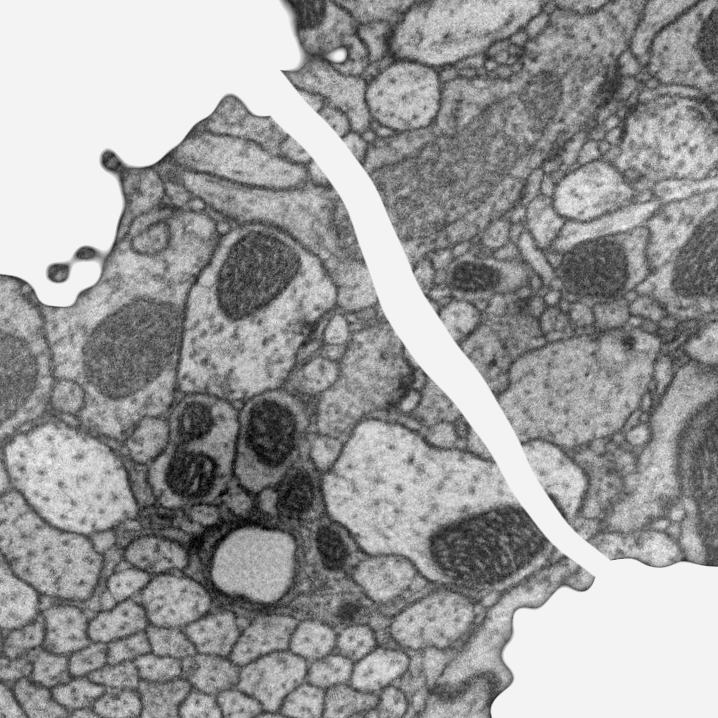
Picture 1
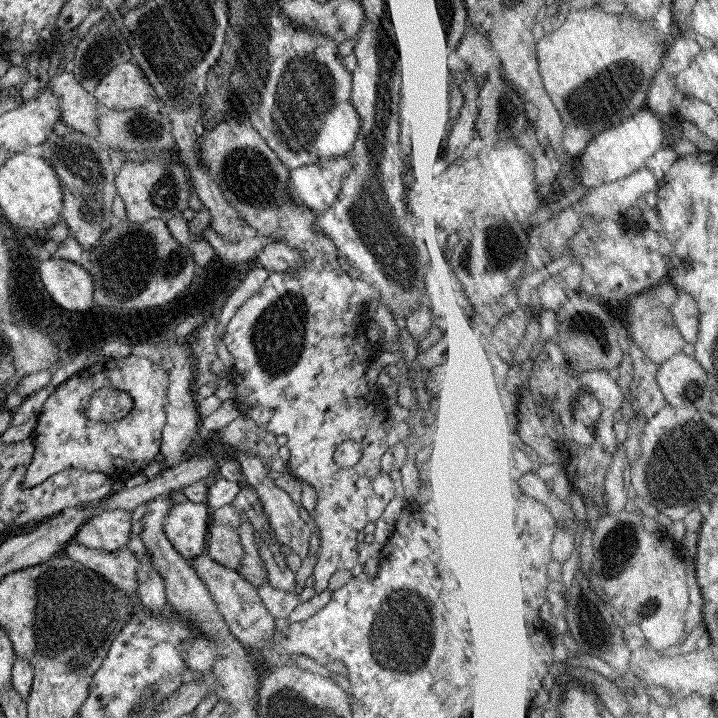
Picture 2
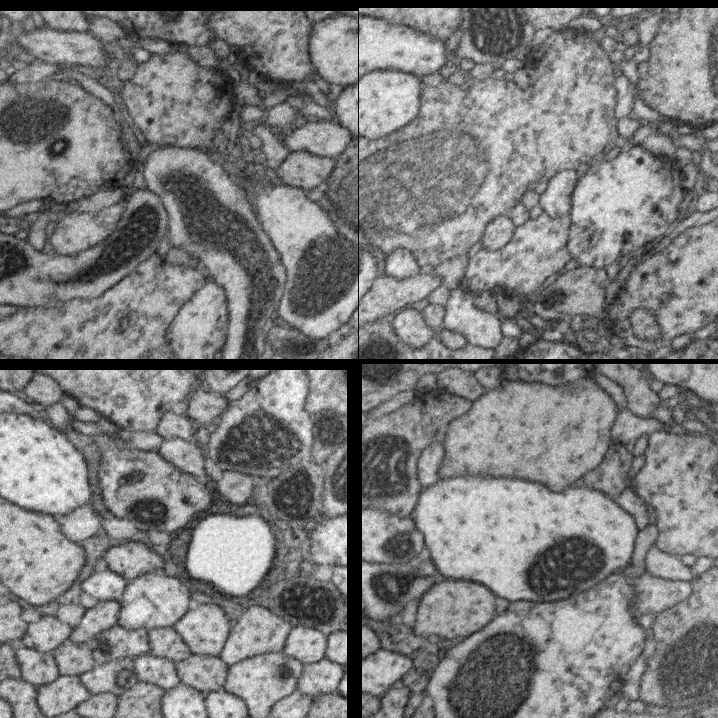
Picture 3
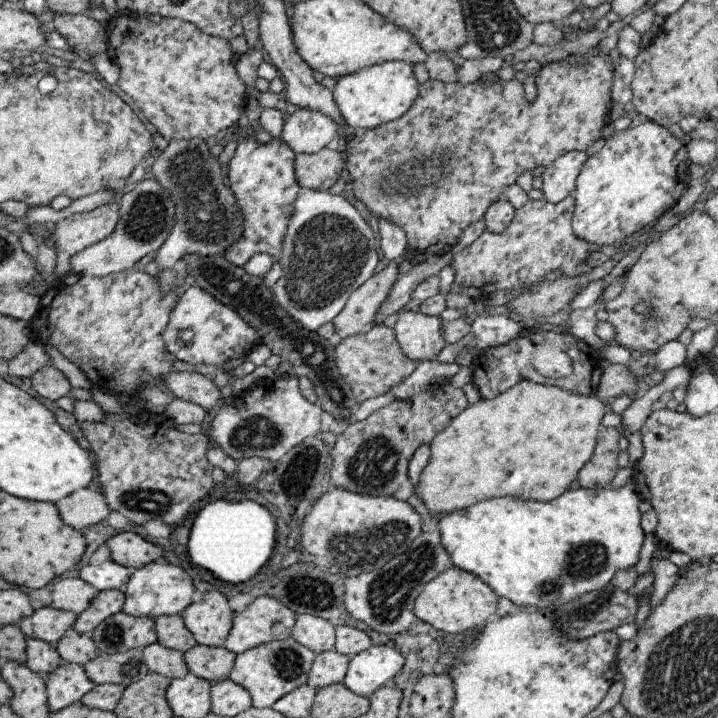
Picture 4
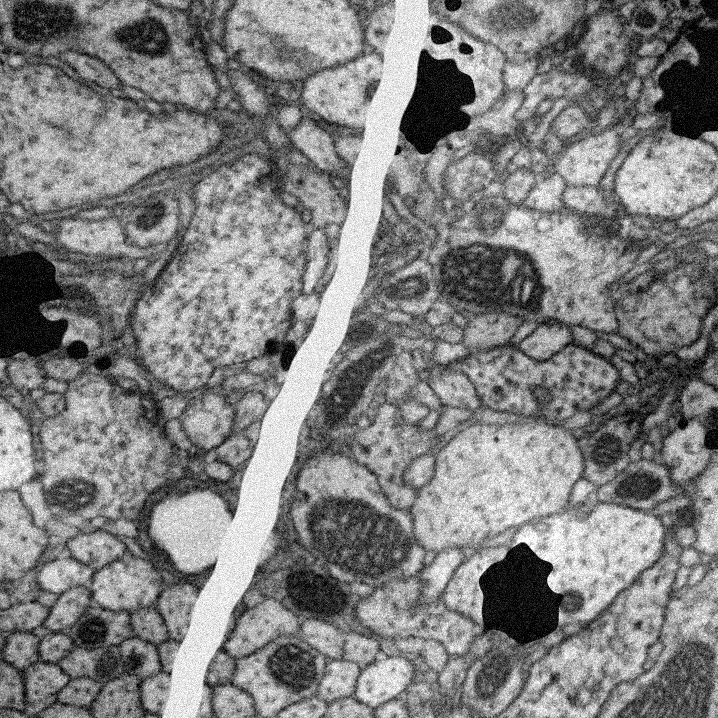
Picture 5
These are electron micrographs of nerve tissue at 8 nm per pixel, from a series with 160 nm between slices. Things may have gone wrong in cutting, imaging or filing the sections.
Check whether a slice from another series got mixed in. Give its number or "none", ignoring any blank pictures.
2

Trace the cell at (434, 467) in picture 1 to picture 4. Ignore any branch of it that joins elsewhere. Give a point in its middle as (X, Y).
(538, 555)

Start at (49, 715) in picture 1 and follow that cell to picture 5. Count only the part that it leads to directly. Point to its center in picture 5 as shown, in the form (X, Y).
(4, 685)

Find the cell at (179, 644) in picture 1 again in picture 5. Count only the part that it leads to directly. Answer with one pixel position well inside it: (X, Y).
(149, 625)

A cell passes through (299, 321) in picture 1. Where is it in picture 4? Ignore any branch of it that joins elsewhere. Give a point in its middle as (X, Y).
(205, 331)

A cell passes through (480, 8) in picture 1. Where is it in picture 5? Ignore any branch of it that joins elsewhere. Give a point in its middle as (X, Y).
(269, 19)

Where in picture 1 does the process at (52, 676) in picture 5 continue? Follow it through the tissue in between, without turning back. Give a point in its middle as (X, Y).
(80, 693)

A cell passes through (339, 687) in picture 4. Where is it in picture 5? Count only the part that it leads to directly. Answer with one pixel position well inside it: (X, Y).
(349, 715)

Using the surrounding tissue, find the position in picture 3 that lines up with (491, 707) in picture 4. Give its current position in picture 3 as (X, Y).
(493, 711)

